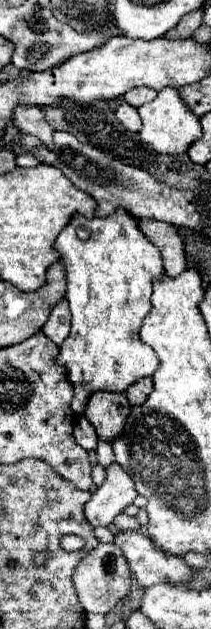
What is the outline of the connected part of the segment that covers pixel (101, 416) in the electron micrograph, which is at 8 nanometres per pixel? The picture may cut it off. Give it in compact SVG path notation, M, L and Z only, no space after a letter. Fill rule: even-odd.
M94 392L86 406L86 418L96 428L100 440L112 442L116 440L126 424L130 414L130 404L124 394L112 392Z

